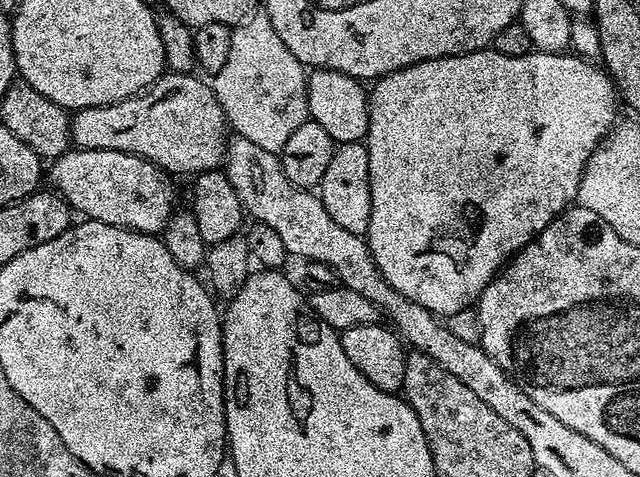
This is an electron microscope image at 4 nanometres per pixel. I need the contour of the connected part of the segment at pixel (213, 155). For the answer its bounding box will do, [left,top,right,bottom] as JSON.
[71,73,230,176]

